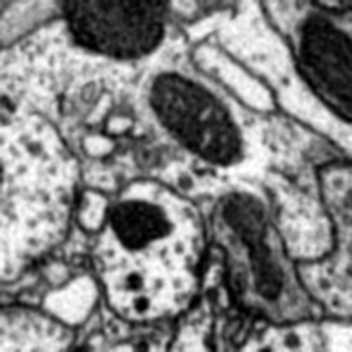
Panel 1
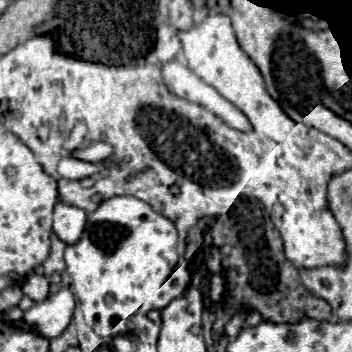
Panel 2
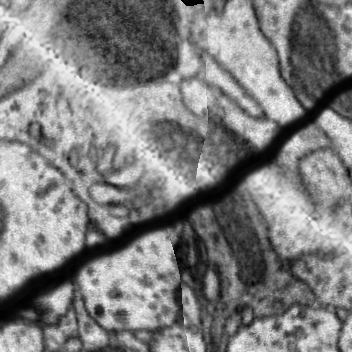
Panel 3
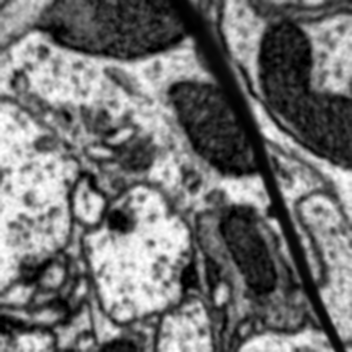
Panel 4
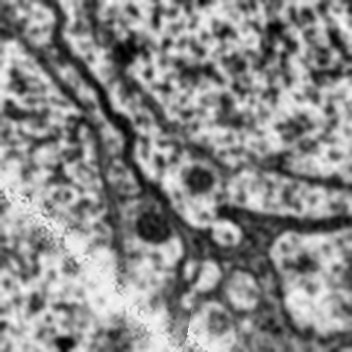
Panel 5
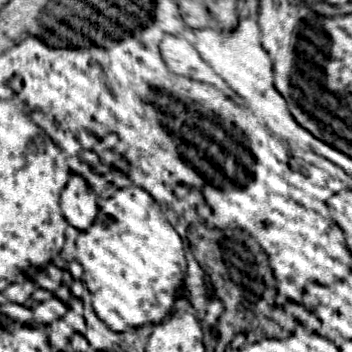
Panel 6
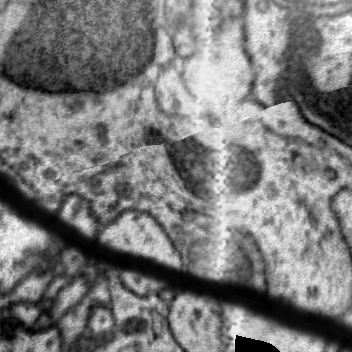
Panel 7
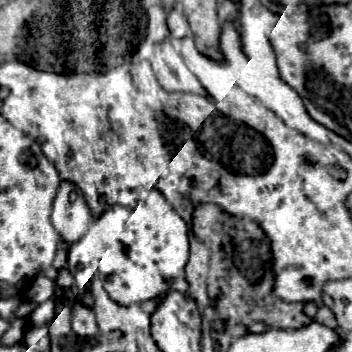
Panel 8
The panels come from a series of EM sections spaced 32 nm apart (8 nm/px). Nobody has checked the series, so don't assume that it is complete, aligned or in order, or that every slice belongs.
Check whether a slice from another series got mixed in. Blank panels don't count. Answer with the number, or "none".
5

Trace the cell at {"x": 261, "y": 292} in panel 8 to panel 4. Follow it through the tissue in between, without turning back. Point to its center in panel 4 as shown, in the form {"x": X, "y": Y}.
{"x": 243, "y": 252}

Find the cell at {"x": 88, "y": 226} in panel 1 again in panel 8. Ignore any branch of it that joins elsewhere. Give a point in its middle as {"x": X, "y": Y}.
{"x": 70, "y": 216}

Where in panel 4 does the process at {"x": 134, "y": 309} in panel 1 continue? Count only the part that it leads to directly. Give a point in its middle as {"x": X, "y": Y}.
{"x": 138, "y": 255}

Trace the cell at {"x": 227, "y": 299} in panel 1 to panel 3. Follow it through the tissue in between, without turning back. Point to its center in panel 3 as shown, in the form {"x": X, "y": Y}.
{"x": 211, "y": 285}

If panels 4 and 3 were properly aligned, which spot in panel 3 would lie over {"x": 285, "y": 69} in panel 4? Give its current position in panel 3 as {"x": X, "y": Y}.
{"x": 312, "y": 52}

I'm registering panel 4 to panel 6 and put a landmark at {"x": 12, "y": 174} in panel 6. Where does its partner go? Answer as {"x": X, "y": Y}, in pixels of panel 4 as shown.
{"x": 20, "y": 169}

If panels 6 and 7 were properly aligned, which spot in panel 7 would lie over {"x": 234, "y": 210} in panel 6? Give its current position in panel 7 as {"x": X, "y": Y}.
{"x": 237, "y": 207}

